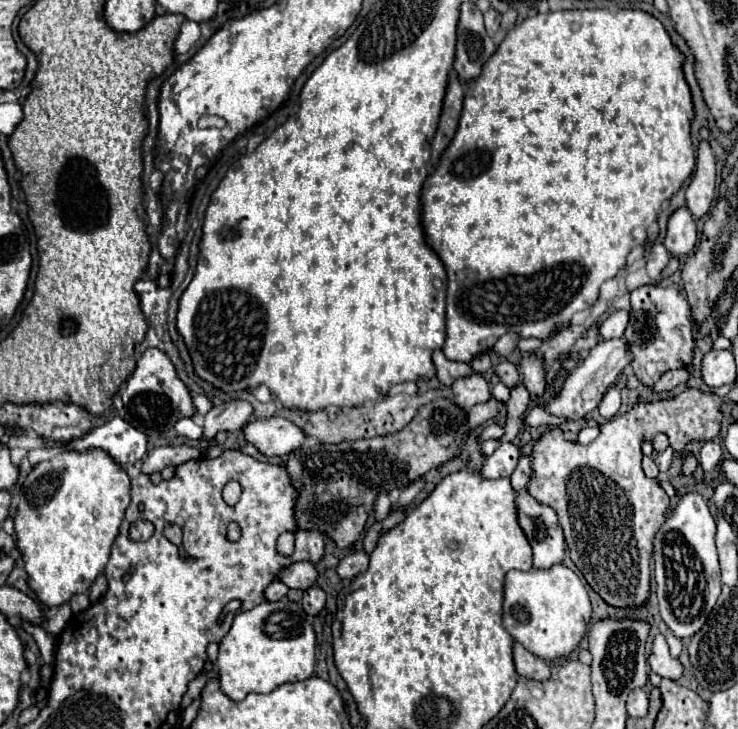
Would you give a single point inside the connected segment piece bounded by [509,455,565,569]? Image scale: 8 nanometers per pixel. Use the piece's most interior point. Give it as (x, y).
(539, 523)

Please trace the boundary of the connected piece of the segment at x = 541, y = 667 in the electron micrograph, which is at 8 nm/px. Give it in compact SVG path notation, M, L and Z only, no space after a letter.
M515 643L513 645L513 661L515 661L517 673L523 675L523 677L537 679L537 681L545 681L551 675L549 663L543 661L543 659L539 659L531 651L527 651L521 643Z

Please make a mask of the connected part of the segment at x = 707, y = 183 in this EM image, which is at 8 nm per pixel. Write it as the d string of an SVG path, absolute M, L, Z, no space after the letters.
M701 139L697 149L697 165L687 187L687 207L693 217L703 217L716 197L716 159L709 147L709 141Z

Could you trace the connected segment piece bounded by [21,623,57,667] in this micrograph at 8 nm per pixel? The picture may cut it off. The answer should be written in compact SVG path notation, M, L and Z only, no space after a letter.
M21 623L21 627L23 627L29 635L35 637L35 643L37 643L37 647L39 647L39 651L41 651L43 661L53 667L53 661L55 661L55 643L57 643L55 637L51 637L49 633L45 633L43 627L33 625L33 623Z

